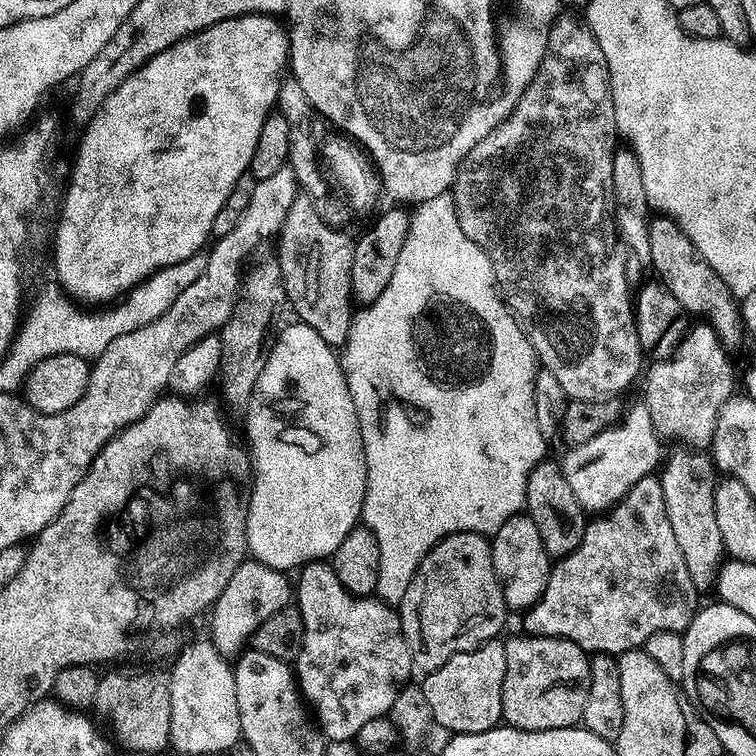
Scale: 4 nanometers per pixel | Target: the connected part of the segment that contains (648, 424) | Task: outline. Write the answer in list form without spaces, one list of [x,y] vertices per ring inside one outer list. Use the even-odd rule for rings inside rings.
[[[643,402],[627,409],[623,418],[602,430],[588,442],[567,449],[559,466],[564,472],[574,498],[583,506],[585,513],[603,514],[615,506],[642,478],[653,475],[661,467],[658,428],[652,424],[651,412]]]

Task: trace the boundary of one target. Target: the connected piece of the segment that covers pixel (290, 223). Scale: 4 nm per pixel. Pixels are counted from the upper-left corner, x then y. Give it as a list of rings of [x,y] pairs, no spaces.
[[[298,194],[290,207],[286,210],[286,218],[282,222],[278,233],[280,240],[280,277],[284,279],[284,295],[287,303],[297,312],[299,323],[318,330],[327,344],[342,346],[348,341],[352,317],[354,315],[354,301],[350,286],[350,270],[352,269],[353,237],[347,236],[339,227],[328,225],[320,216],[317,201],[307,194]]]

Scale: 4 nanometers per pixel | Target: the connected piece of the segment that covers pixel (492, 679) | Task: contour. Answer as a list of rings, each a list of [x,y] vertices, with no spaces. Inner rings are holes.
[[[497,638],[480,644],[469,652],[450,657],[438,670],[423,677],[426,702],[430,702],[432,719],[449,728],[449,733],[485,732],[497,727],[502,720],[502,678],[506,678],[504,640]]]

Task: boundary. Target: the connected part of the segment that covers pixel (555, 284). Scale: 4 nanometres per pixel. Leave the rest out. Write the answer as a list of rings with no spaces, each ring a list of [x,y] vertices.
[[[561,14],[552,24],[546,52],[530,86],[522,94],[512,113],[508,115],[508,119],[502,121],[494,130],[490,130],[490,134],[486,134],[486,138],[482,138],[482,142],[478,142],[466,154],[466,158],[458,166],[456,180],[450,189],[458,214],[458,226],[462,226],[462,234],[466,234],[466,238],[470,238],[470,242],[477,244],[490,258],[496,283],[502,289],[508,307],[520,321],[520,329],[524,331],[530,346],[536,351],[537,361],[558,378],[558,385],[569,401],[619,397],[621,395],[619,392],[626,391],[635,380],[637,383],[642,372],[642,365],[640,366],[642,351],[636,333],[634,304],[630,294],[628,298],[628,278],[624,274],[623,266],[616,264],[618,233],[615,218],[614,154],[617,147],[618,133],[614,118],[614,102],[612,91],[608,88],[608,67],[606,58],[602,54],[602,46],[598,46],[598,38],[594,38],[587,19],[580,17],[579,20],[576,16]]]

